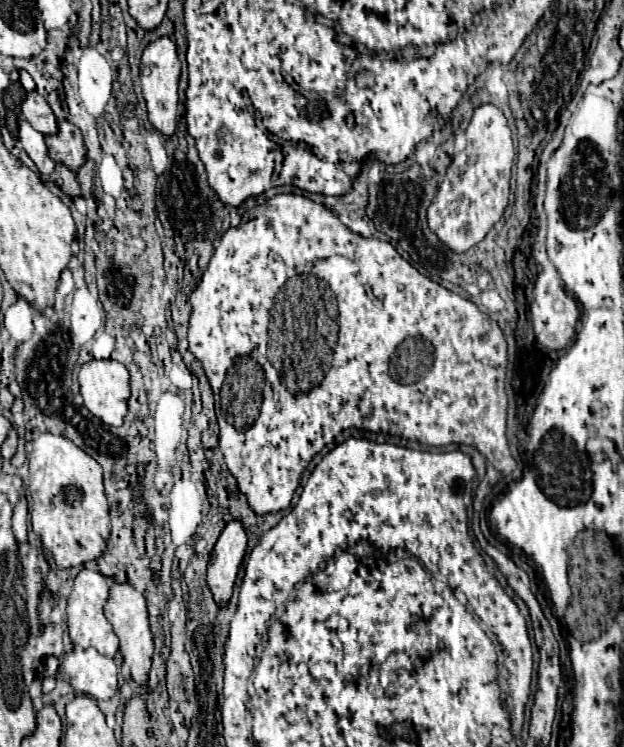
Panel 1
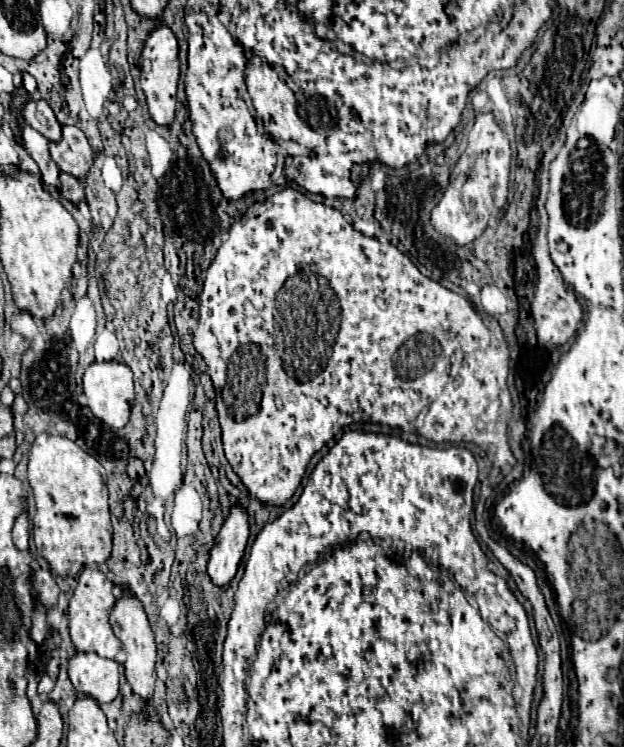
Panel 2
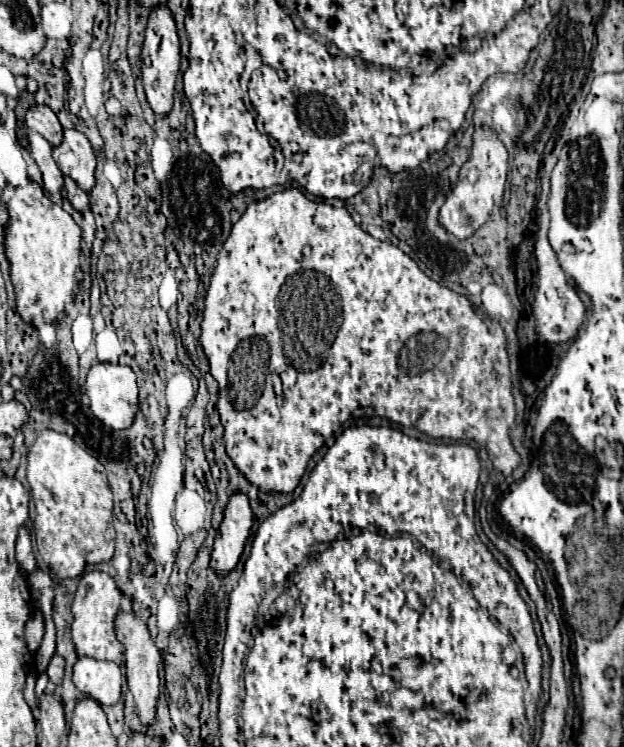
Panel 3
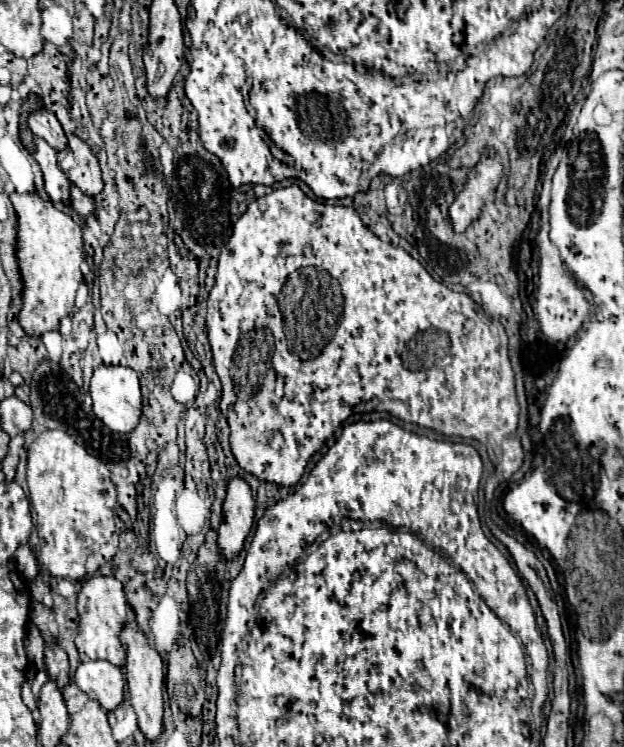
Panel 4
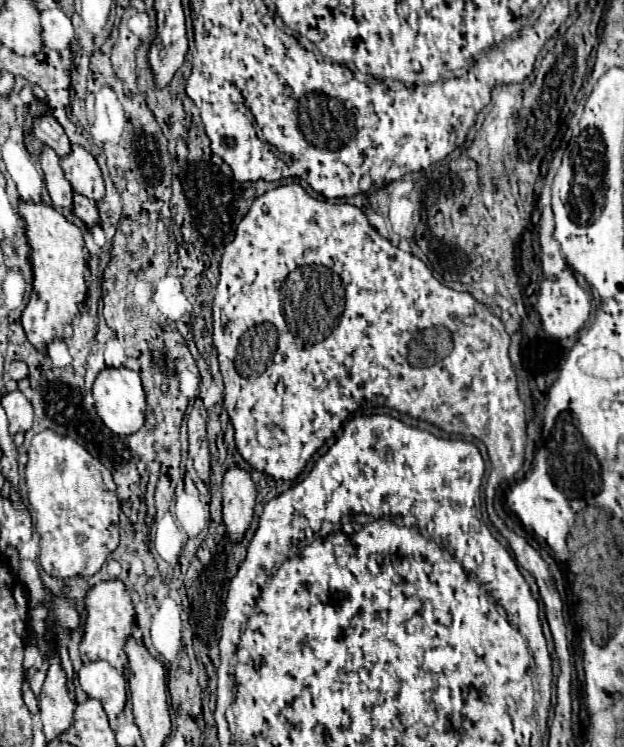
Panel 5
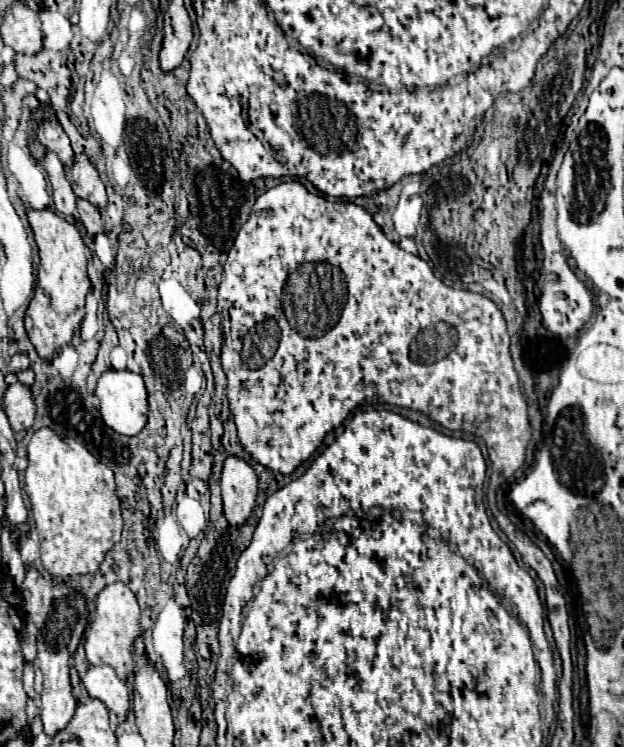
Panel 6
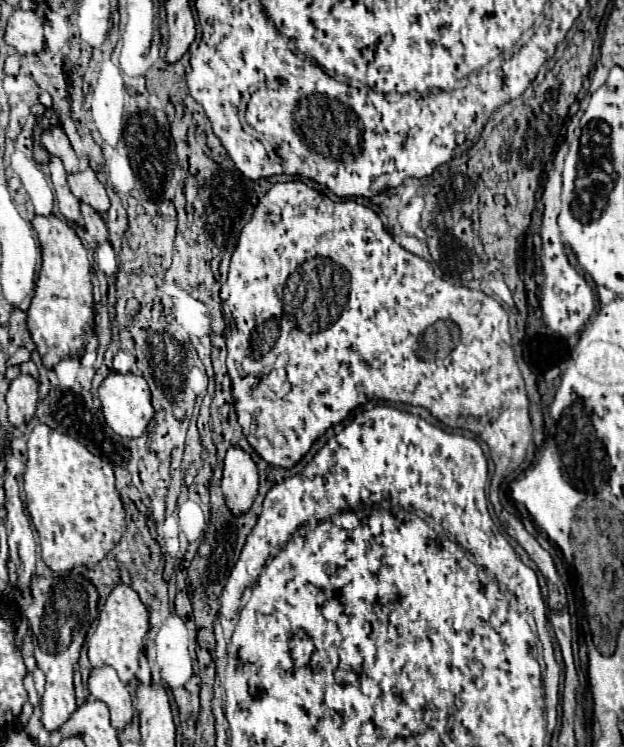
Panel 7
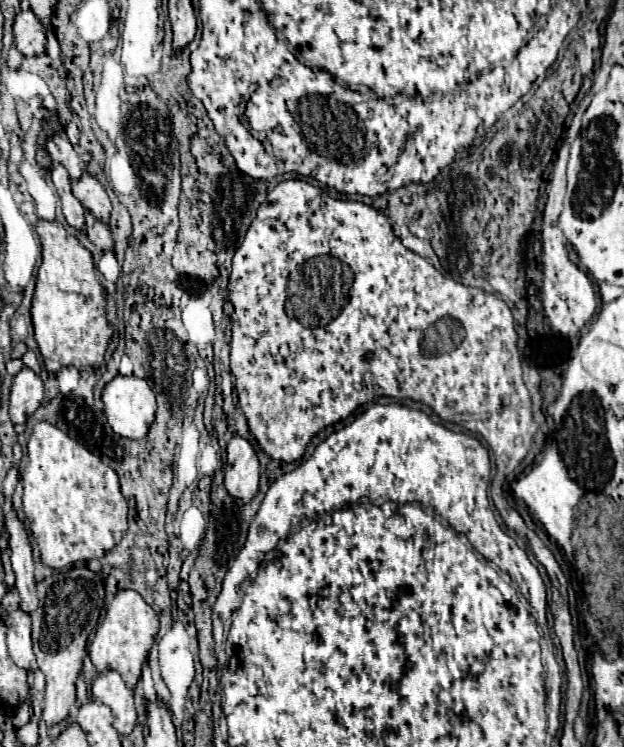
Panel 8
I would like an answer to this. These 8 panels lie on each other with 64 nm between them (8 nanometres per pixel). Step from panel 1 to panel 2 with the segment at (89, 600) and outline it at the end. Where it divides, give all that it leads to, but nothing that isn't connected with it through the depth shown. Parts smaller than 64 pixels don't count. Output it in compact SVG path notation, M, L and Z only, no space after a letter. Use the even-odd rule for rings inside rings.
M86 568L80 578L78 586L74 590L74 596L70 598L70 636L78 652L96 652L102 658L116 658L122 644L112 632L112 626L108 622L108 614L116 602L114 596L114 584L98 570L98 568Z

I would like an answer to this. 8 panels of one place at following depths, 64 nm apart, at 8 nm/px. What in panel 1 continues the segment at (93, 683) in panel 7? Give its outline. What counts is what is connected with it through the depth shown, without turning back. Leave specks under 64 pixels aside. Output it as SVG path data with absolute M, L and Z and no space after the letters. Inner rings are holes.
M74 648L60 660L58 674L47 678L70 682L76 692L84 692L94 700L110 700L118 690L114 660L94 648Z

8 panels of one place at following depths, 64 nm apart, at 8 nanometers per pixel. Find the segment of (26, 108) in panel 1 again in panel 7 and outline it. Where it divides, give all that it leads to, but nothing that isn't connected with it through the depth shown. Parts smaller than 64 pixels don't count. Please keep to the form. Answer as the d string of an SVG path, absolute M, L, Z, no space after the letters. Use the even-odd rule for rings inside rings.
M60 126L44 130L42 144L44 144L44 148L52 156L56 156L56 158L62 160L62 164L64 164L64 168L66 168L68 174L76 174L78 172L78 158L74 154L72 146L70 146L70 140L66 138L66 134L64 134L64 130Z

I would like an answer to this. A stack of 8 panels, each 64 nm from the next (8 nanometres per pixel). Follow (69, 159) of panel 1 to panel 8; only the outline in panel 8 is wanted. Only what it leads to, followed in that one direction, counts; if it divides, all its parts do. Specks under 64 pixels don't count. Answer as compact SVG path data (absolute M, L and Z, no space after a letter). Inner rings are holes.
M86 172L86 174L82 174L80 180L72 182L72 194L82 202L82 206L90 214L94 214L100 222L108 224L112 204L110 204L110 198L108 198L106 190L102 188L102 184L94 176L90 176Z

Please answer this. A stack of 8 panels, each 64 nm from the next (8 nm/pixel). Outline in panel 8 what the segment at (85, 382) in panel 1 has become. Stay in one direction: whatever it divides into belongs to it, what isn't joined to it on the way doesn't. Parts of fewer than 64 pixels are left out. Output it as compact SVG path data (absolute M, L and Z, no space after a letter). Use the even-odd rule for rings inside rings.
M116 376L110 384L106 384L102 392L102 402L104 402L104 414L116 434L122 438L130 440L142 440L150 426L154 424L154 412L156 412L156 394L148 386L144 378L136 376Z

